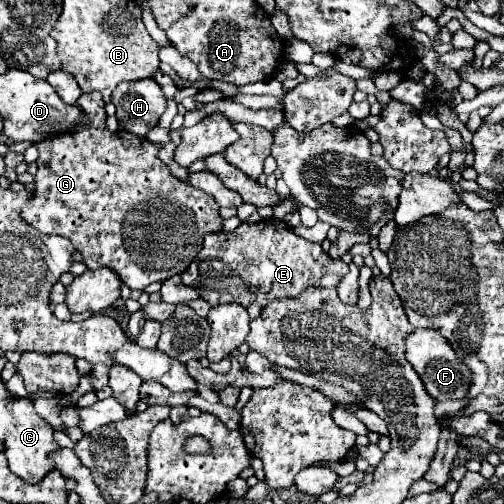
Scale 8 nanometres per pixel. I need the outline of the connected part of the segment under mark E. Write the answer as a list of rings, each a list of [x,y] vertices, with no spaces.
[[[268,219],[258,223],[242,223],[232,233],[210,233],[204,237],[204,247],[190,263],[190,267],[182,273],[182,283],[190,287],[198,287],[200,297],[206,299],[210,305],[226,305],[226,303],[240,303],[248,307],[250,303],[260,303],[266,307],[276,299],[290,299],[298,297],[308,287],[338,287],[340,279],[348,273],[348,265],[342,259],[332,259],[320,243],[306,241],[304,237],[296,235],[284,221]]]

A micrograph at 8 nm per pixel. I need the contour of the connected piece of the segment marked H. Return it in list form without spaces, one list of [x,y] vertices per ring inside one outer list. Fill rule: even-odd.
[[[154,79],[120,83],[112,91],[112,103],[120,119],[120,129],[144,137],[166,111],[166,97]]]

